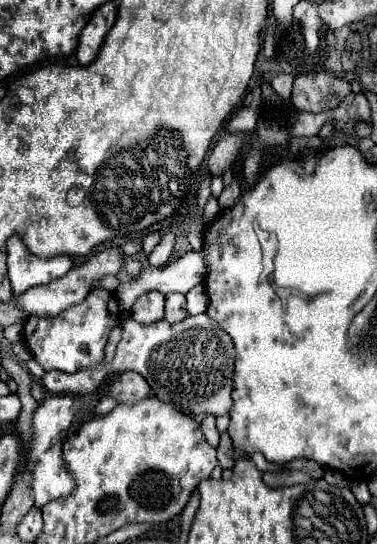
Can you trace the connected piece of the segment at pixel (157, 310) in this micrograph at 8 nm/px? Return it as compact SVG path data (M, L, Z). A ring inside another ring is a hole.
M149 291L149 293L141 295L135 301L131 313L133 313L133 319L143 323L143 325L163 319L163 315L165 315L165 295L159 293L159 291Z

